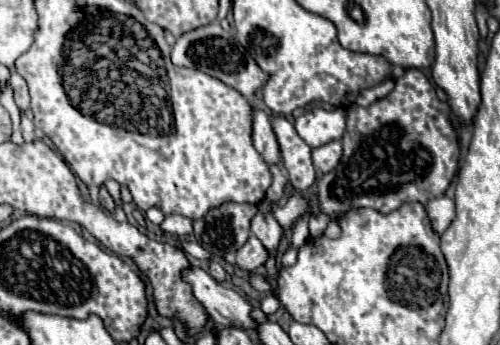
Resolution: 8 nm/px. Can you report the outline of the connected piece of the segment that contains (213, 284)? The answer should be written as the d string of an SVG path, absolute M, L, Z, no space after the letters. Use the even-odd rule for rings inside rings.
M192 265L182 269L182 279L192 287L192 295L206 309L212 321L224 327L254 329L254 321L250 319L252 305L234 289L222 287L204 269Z

